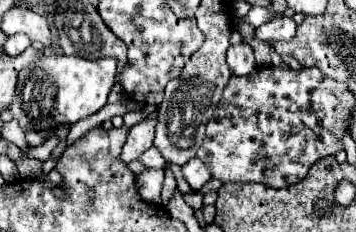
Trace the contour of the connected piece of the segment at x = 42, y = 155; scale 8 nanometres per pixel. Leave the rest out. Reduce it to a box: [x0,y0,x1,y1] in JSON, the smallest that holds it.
[25,137,59,161]

